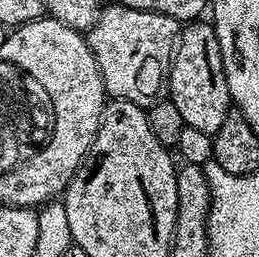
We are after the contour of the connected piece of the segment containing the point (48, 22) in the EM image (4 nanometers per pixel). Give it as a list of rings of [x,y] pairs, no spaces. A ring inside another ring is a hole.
[[[43,16],[29,23],[26,32],[27,34],[18,42],[16,65],[29,81],[46,86],[46,90],[50,90],[50,98],[54,98],[54,106],[58,106],[58,134],[54,134],[54,142],[50,142],[50,146],[44,147],[46,154],[38,154],[38,162],[30,166],[30,174],[26,174],[26,186],[30,186],[30,190],[26,190],[22,198],[18,198],[18,206],[38,208],[57,199],[65,191],[72,176],[90,153],[90,146],[94,143],[108,95],[104,88],[104,80],[100,76],[100,68],[96,64],[96,56],[92,56],[92,48],[86,43],[83,31],[60,24],[52,17]]]

